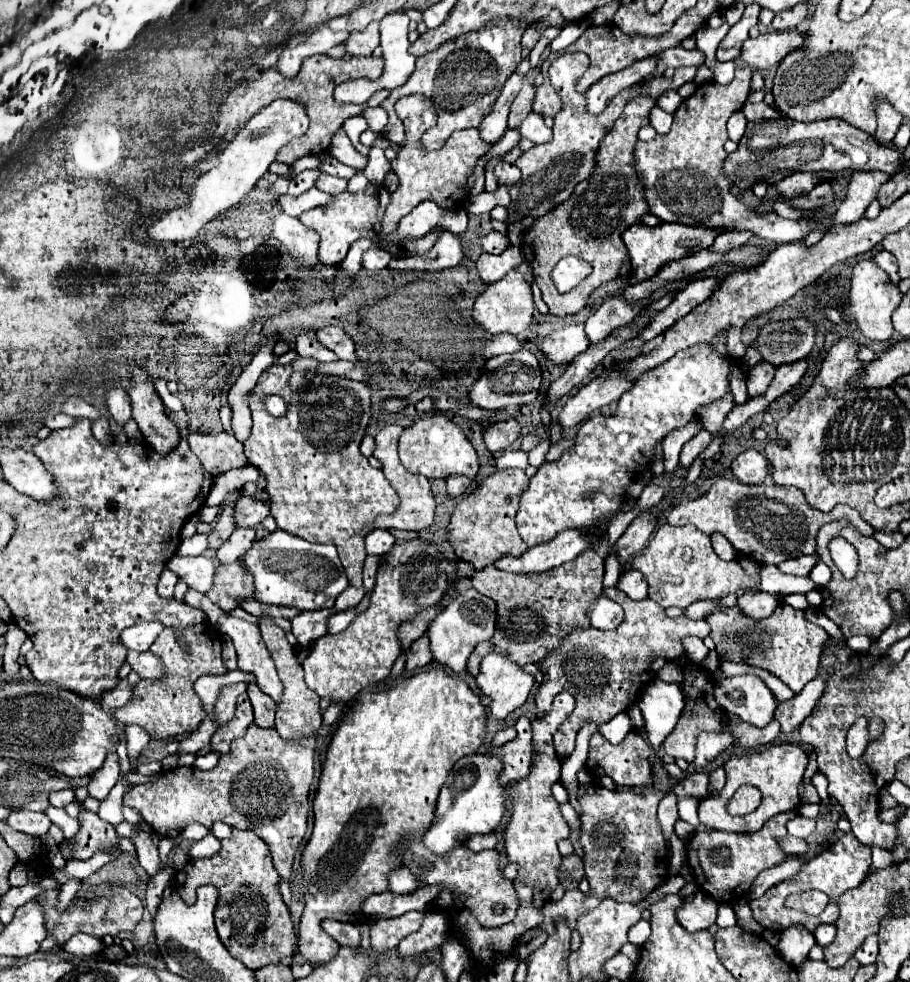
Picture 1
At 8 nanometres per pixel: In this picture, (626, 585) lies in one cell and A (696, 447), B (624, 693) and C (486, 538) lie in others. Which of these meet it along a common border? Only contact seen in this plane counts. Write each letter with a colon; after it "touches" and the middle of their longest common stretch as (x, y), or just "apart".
A: apart
B: touches (628, 596)
C: apart

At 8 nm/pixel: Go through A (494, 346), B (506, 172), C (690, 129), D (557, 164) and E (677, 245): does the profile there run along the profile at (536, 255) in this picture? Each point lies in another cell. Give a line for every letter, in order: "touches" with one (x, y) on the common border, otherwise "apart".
A: apart
B: apart
C: touches (638, 178)
D: touches (597, 149)
E: touches (623, 240)

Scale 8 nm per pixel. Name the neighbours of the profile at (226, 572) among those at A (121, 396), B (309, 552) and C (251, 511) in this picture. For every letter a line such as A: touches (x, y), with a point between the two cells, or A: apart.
A: apart
B: touches (250, 575)
C: apart

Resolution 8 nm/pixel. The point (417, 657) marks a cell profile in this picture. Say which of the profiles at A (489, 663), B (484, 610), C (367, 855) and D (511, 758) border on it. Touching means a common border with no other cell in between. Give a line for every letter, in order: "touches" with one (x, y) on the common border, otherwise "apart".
A: apart
B: touches (428, 647)
C: touches (419, 669)
D: apart

